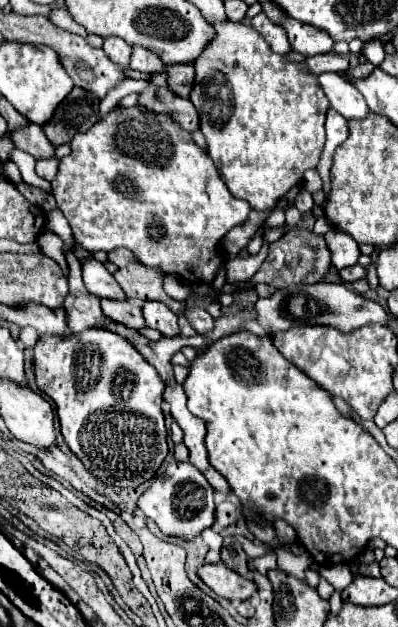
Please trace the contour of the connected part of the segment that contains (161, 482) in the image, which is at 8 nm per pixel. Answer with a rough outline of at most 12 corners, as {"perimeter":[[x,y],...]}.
{"perimeter":[[188,462],[150,480],[136,506],[166,536],[214,522],[214,490]]}

